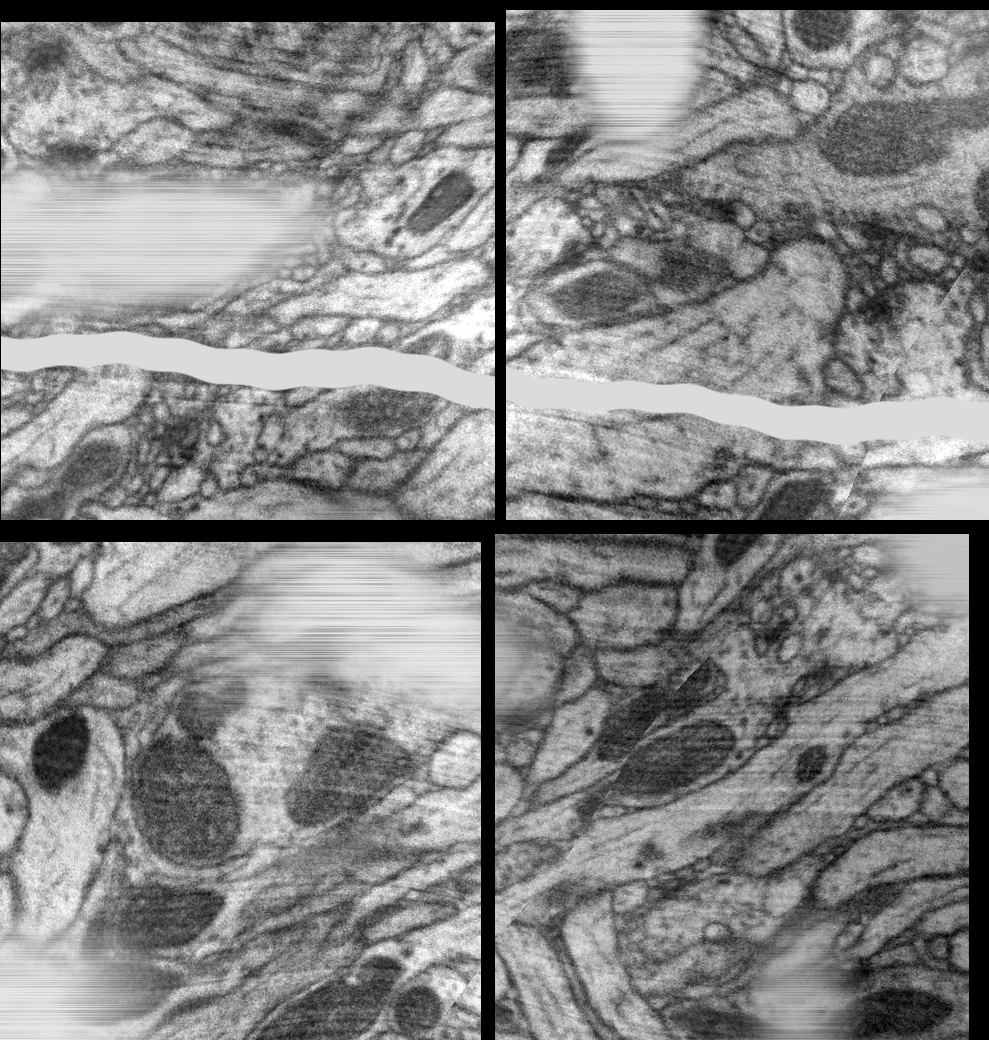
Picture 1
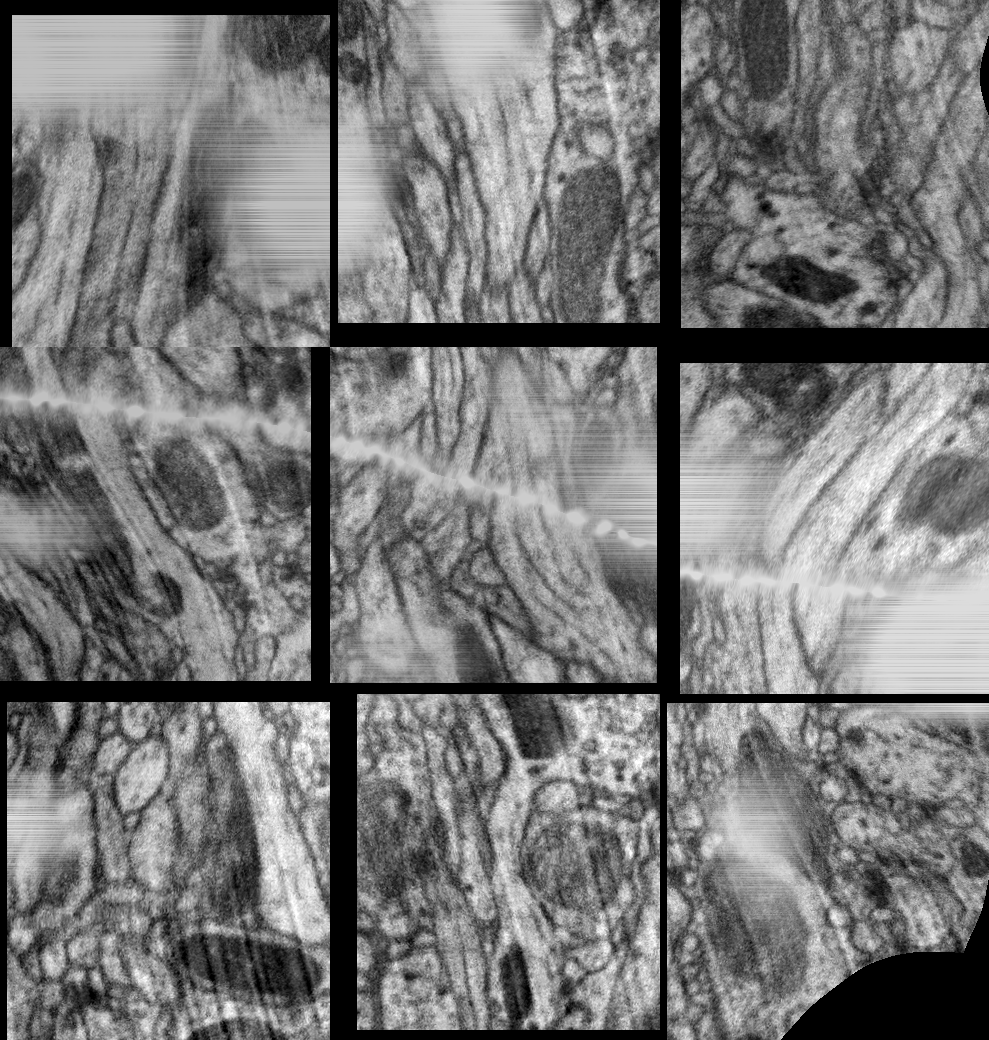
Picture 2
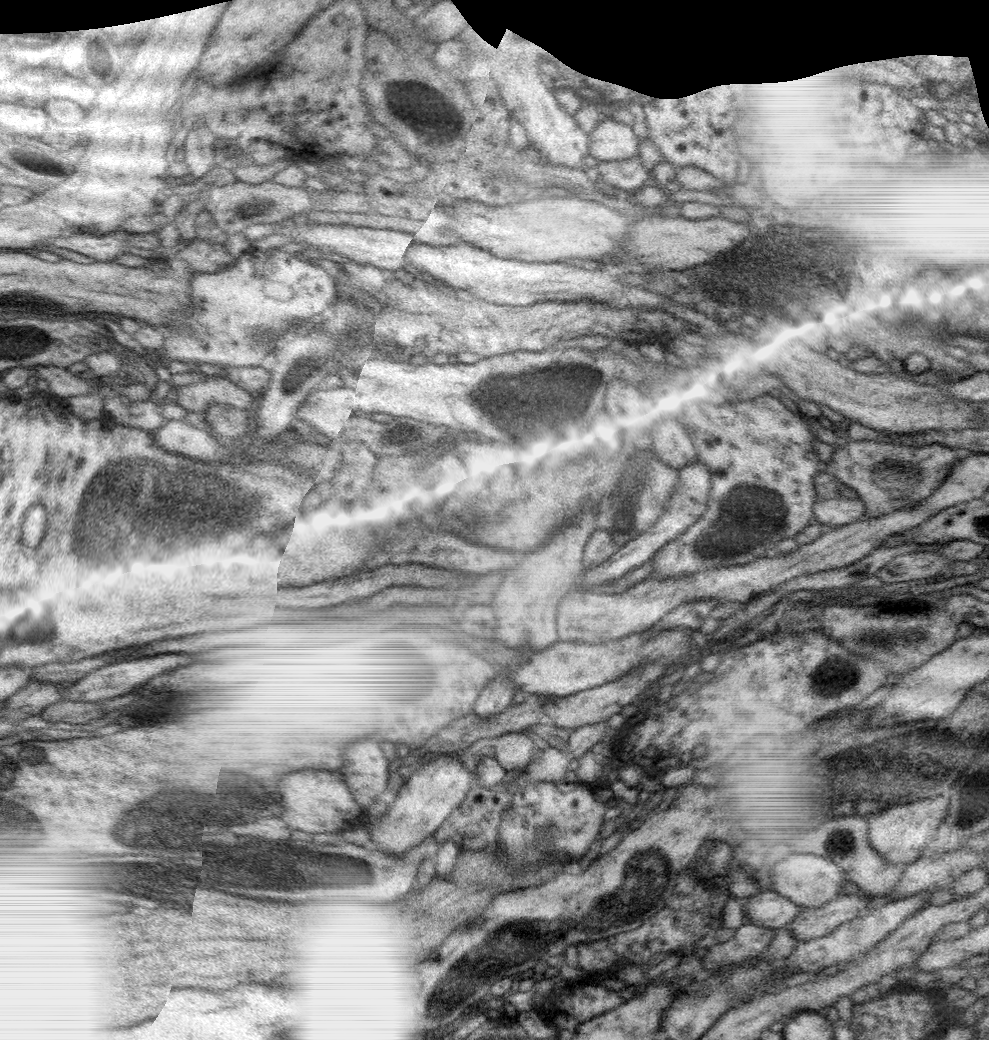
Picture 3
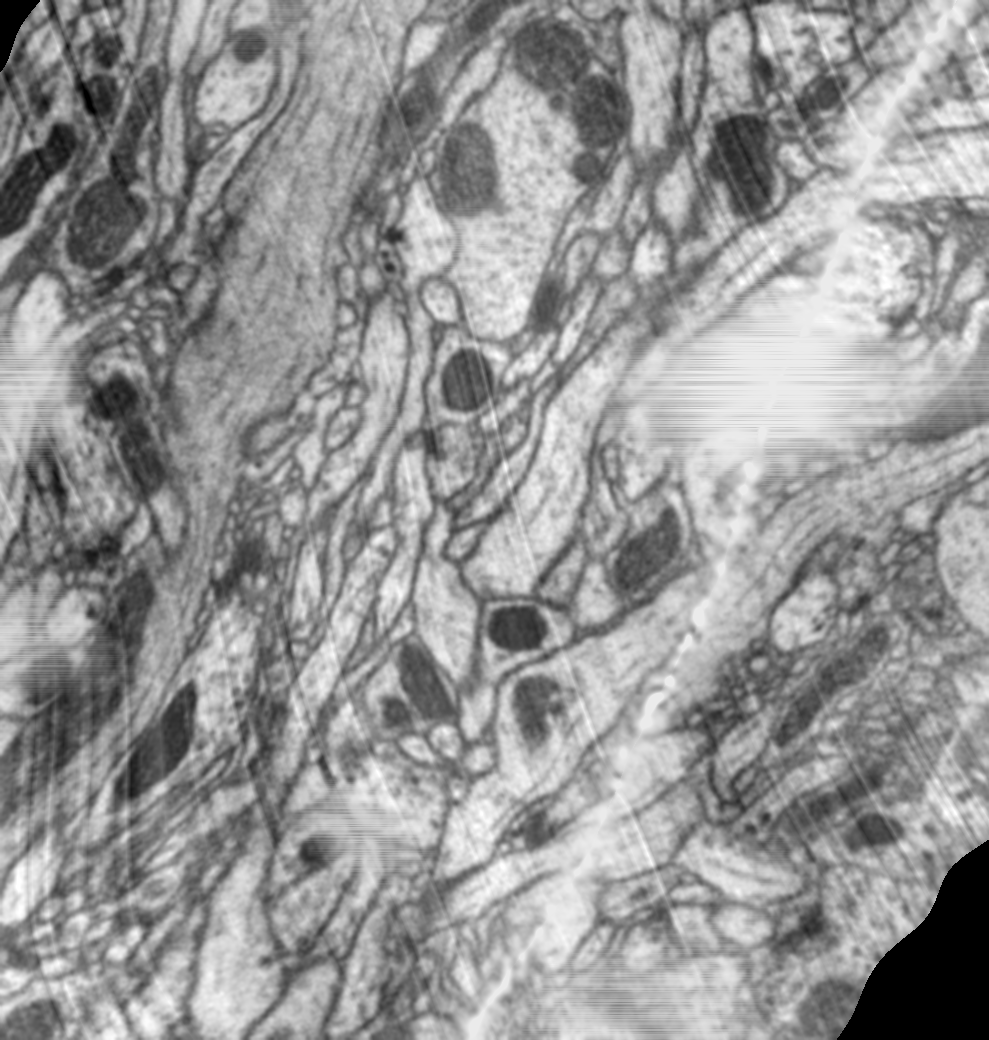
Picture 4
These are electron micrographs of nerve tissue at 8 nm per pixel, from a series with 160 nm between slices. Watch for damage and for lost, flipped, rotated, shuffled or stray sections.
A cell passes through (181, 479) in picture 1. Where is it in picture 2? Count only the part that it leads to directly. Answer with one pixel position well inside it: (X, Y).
(567, 10)

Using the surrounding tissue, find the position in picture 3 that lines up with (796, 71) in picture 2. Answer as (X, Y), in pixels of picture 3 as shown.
(6, 315)

